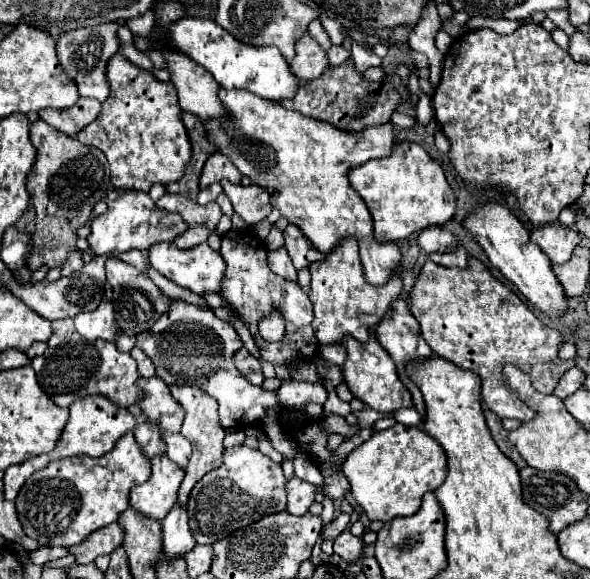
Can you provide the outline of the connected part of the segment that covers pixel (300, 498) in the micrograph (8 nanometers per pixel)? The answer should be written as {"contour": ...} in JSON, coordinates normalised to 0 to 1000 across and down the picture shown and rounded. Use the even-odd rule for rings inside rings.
{"contour":[[[495,824],[485,834],[485,851],[488,851],[488,876],[485,883],[495,889],[515,889],[522,883],[522,876],[532,869],[532,855],[536,855],[536,838],[519,834],[505,824]]]}

